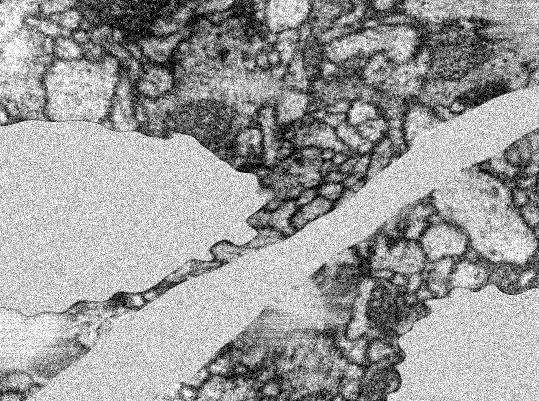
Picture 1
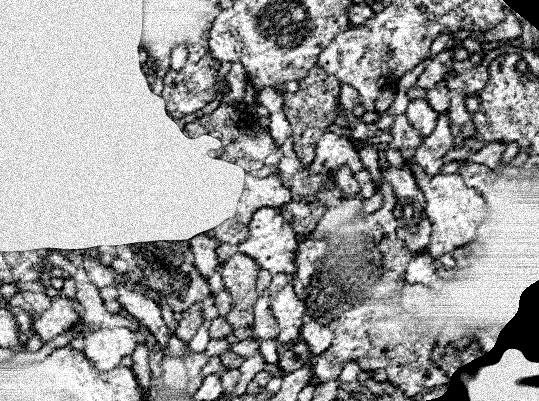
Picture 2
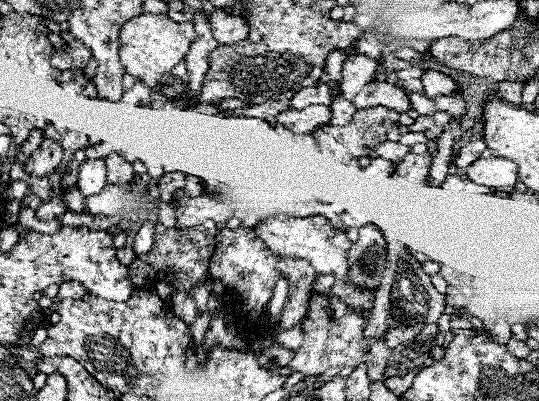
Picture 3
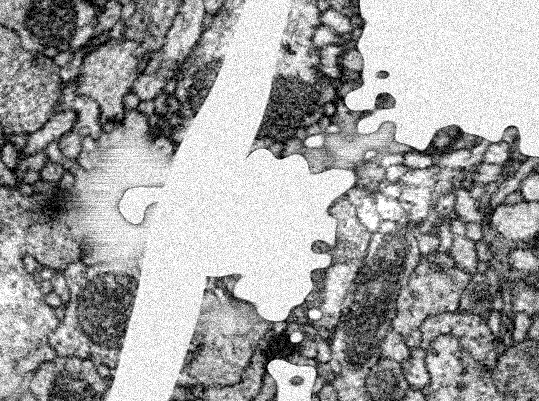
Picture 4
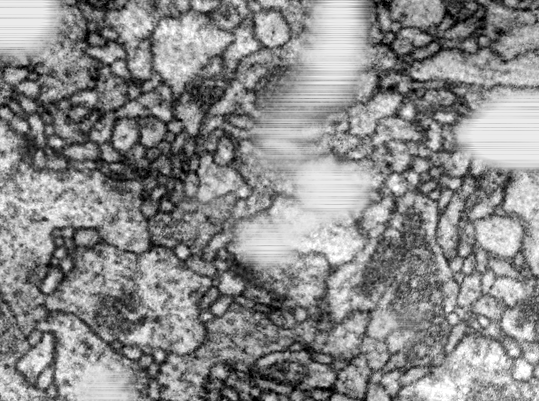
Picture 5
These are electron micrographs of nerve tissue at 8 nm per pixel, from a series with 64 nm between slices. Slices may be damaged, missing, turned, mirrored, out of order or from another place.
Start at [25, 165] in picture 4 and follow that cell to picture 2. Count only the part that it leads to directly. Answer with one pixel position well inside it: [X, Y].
[437, 97]

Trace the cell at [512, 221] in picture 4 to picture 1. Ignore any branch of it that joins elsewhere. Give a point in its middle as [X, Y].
[442, 240]

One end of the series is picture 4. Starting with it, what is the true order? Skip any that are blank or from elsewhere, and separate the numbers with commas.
4, 2, 5, 3, 1

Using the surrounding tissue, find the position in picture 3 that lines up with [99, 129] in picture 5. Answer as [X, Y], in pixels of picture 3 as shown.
[69, 172]

